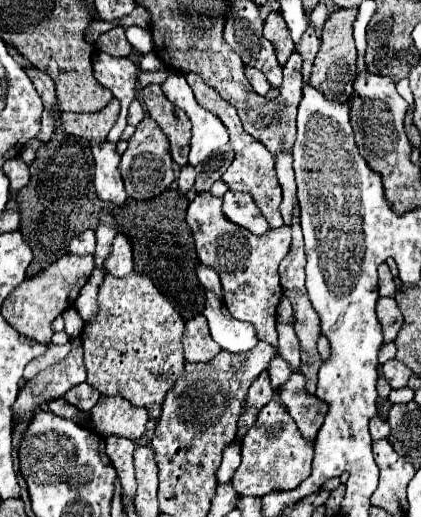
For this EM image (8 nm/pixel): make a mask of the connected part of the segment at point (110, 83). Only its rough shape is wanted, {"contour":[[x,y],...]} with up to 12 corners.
{"contour":[[95,52],[95,80],[121,102],[107,134],[119,142],[135,98],[137,64]]}

